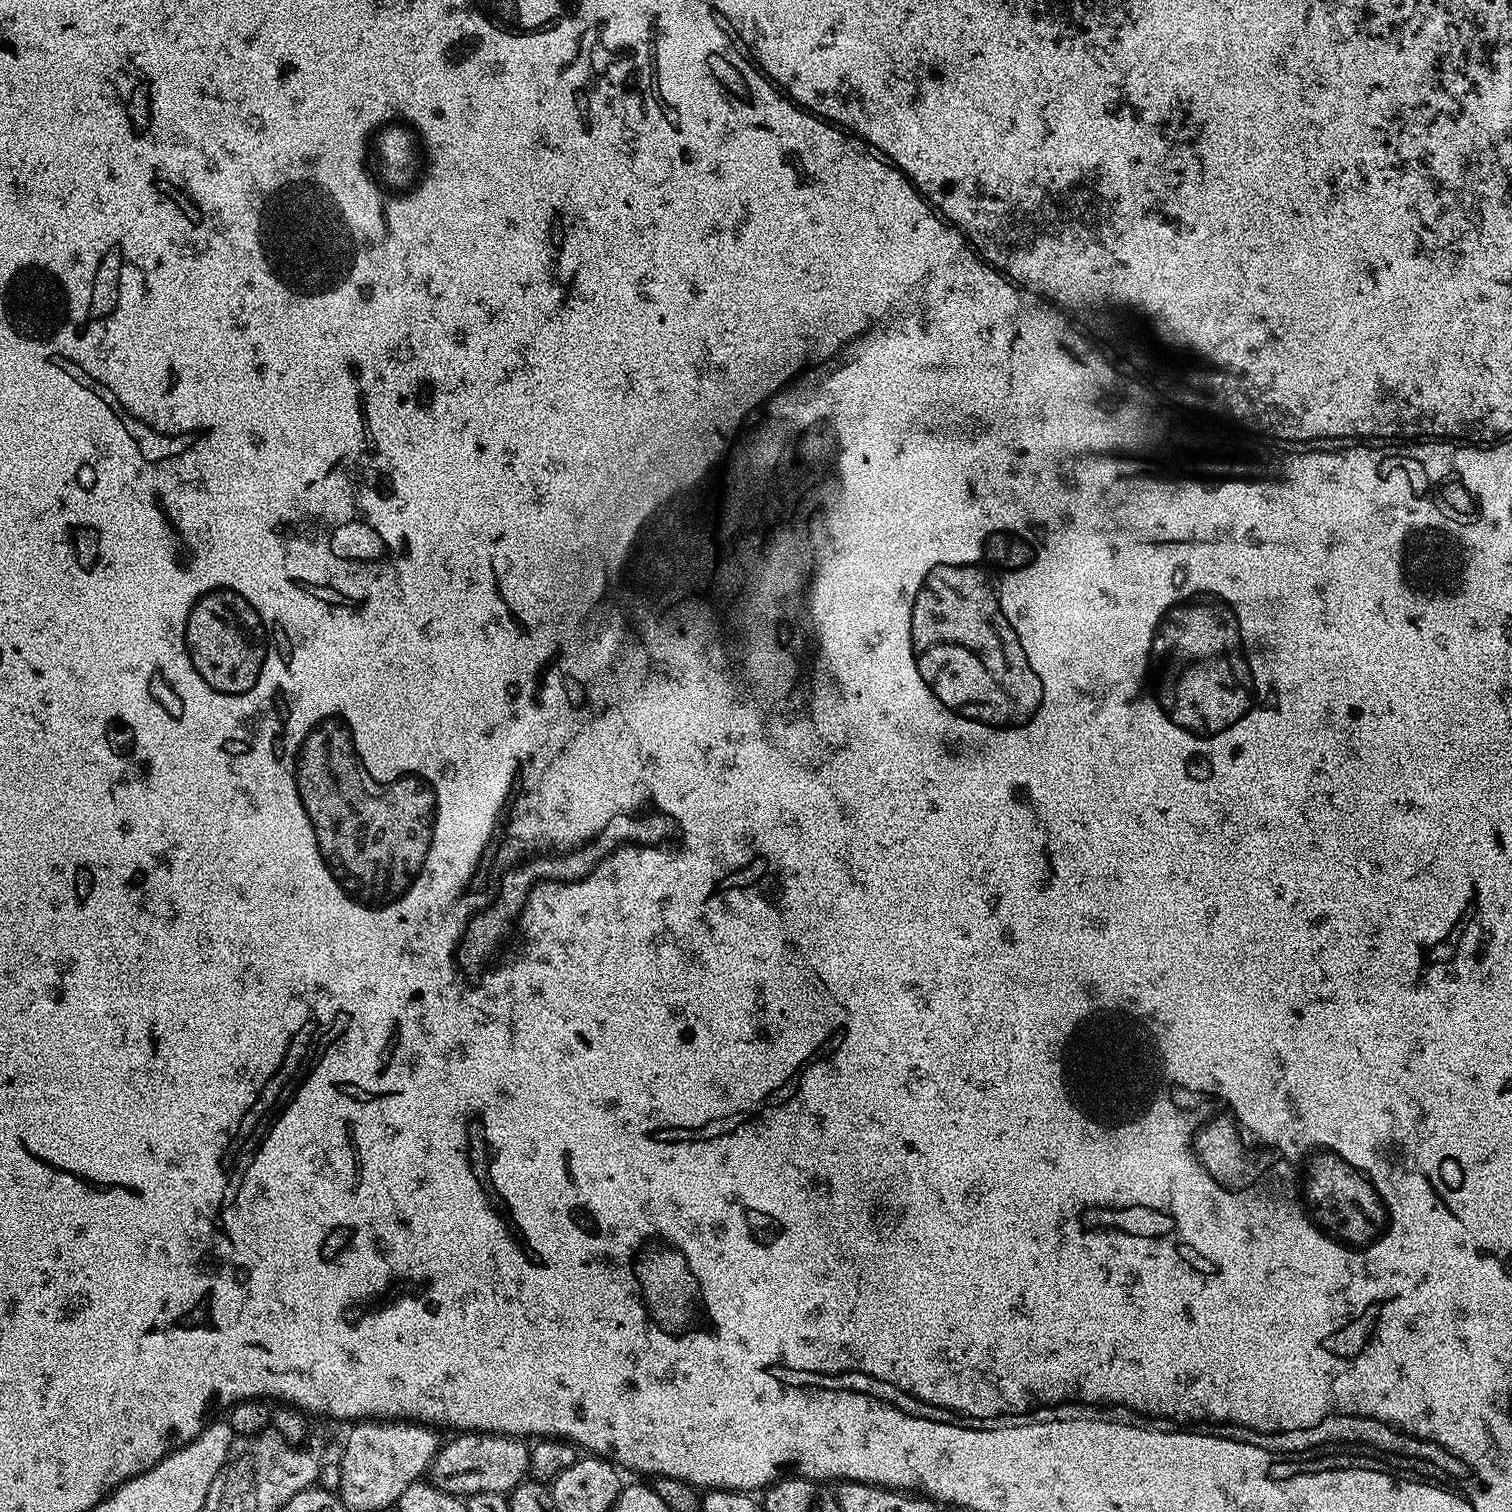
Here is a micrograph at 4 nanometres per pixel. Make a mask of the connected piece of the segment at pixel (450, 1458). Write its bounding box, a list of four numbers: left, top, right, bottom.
[430,1432,530,1498]

